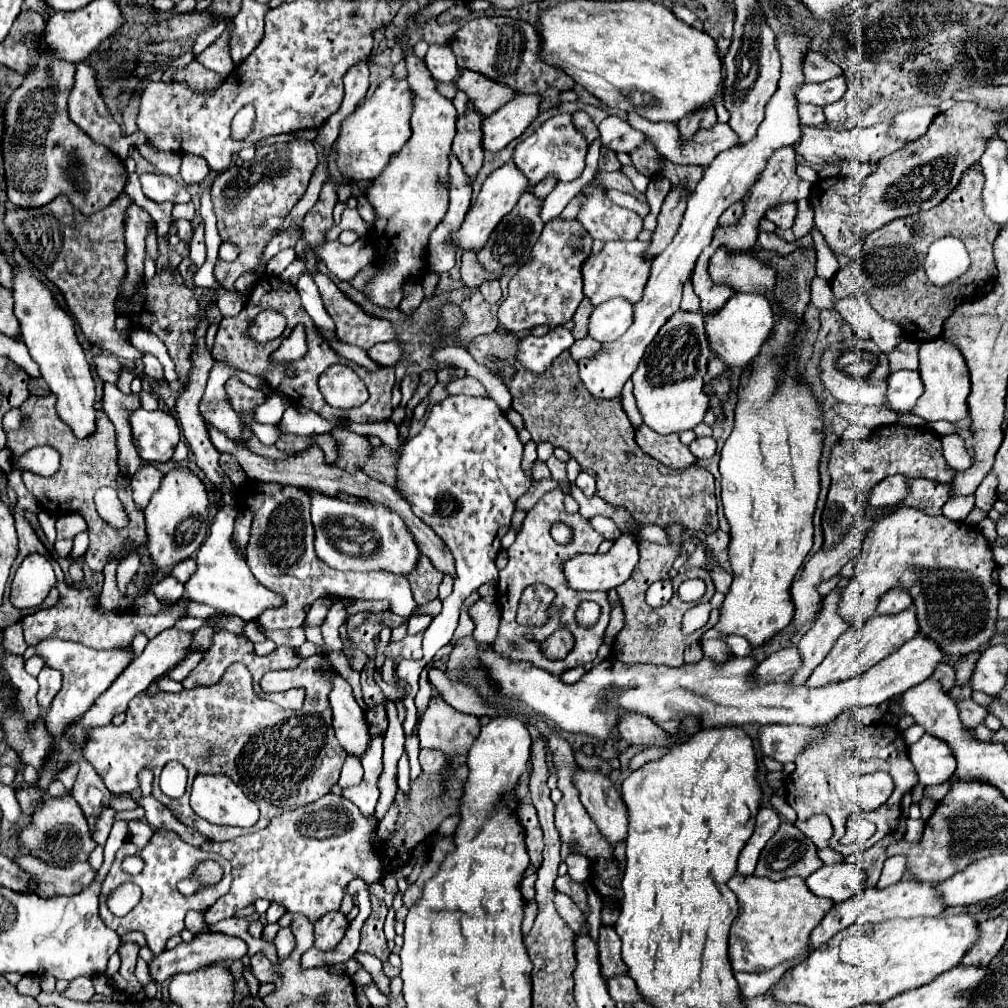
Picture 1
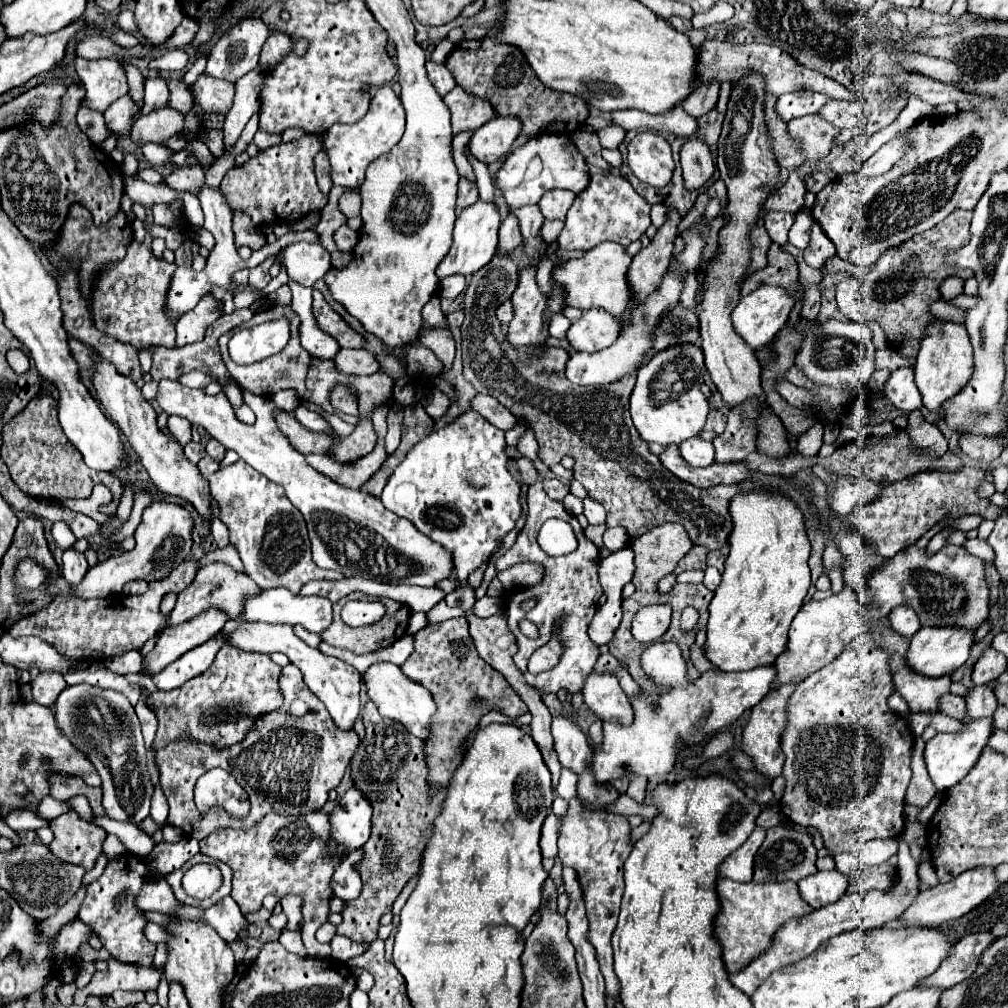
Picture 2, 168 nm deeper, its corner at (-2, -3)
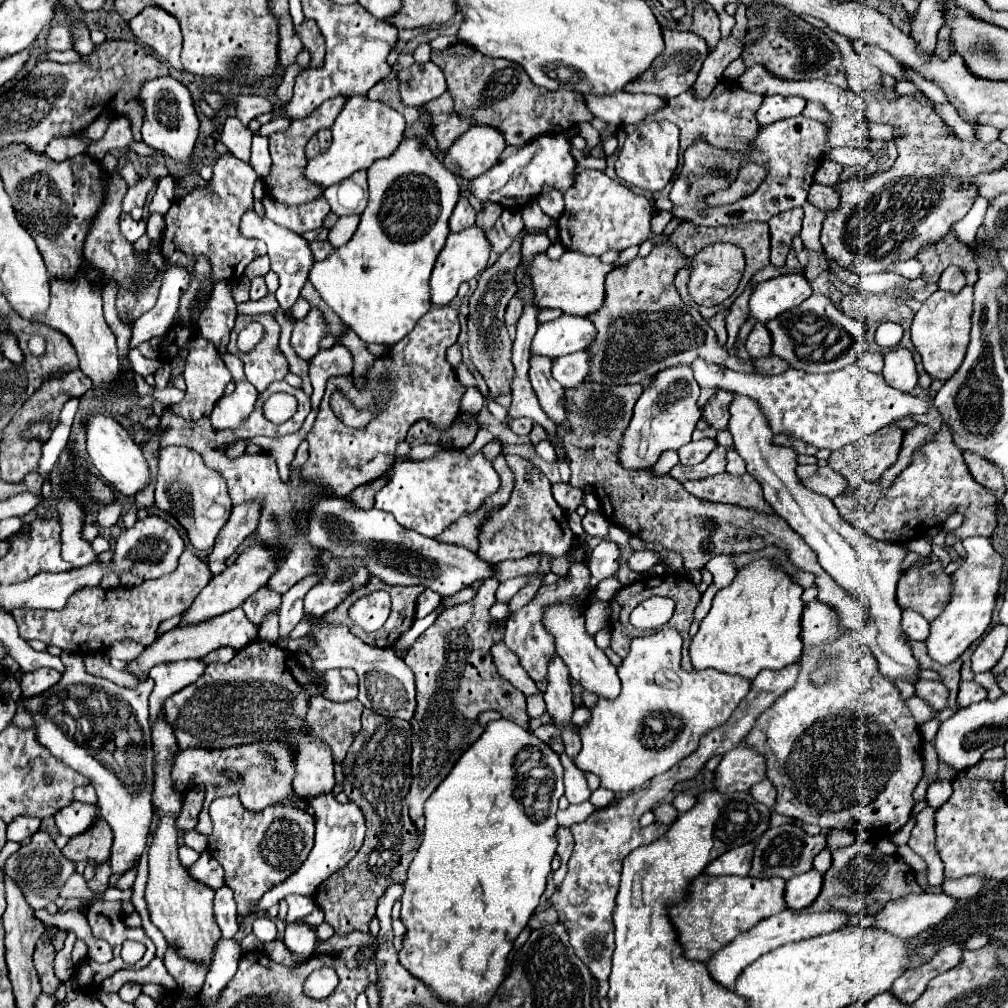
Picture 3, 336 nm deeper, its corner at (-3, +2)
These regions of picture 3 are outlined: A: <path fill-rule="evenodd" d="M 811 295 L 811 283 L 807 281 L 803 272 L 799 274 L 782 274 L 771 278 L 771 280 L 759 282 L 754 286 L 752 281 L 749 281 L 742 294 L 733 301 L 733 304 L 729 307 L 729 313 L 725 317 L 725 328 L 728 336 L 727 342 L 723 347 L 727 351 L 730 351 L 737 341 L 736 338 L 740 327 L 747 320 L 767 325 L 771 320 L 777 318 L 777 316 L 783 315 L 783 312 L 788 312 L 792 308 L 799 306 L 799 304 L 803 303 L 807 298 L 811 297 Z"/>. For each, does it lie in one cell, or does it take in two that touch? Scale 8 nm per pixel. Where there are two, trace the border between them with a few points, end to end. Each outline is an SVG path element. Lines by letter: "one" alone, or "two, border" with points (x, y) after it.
A: two, border (754, 286), (748, 298), (747, 319)

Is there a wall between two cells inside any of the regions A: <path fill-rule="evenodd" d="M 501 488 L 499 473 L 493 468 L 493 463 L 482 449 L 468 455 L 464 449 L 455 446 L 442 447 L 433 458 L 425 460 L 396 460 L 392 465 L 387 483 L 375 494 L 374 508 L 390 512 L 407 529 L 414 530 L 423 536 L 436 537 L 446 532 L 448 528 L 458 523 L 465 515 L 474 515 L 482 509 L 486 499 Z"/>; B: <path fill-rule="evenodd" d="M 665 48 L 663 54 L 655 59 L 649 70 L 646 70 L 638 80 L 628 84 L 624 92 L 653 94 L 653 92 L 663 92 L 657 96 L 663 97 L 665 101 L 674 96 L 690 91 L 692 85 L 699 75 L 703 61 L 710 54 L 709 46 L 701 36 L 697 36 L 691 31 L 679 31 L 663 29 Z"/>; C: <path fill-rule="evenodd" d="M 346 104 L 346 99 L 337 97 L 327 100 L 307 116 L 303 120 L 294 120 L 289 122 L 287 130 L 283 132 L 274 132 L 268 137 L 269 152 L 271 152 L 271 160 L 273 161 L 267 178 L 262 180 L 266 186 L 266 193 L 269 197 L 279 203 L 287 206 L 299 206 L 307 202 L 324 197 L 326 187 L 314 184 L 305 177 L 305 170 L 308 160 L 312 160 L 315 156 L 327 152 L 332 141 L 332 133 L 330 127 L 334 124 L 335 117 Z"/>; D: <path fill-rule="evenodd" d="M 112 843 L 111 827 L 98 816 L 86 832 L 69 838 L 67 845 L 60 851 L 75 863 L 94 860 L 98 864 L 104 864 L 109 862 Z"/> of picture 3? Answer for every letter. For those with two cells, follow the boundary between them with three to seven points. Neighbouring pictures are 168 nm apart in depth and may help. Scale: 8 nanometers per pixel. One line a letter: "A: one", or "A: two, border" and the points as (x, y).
A: one
B: one
C: two, border (329, 129), (322, 128), (318, 130), (308, 140), (304, 146), (304, 154), (307, 160)
D: one

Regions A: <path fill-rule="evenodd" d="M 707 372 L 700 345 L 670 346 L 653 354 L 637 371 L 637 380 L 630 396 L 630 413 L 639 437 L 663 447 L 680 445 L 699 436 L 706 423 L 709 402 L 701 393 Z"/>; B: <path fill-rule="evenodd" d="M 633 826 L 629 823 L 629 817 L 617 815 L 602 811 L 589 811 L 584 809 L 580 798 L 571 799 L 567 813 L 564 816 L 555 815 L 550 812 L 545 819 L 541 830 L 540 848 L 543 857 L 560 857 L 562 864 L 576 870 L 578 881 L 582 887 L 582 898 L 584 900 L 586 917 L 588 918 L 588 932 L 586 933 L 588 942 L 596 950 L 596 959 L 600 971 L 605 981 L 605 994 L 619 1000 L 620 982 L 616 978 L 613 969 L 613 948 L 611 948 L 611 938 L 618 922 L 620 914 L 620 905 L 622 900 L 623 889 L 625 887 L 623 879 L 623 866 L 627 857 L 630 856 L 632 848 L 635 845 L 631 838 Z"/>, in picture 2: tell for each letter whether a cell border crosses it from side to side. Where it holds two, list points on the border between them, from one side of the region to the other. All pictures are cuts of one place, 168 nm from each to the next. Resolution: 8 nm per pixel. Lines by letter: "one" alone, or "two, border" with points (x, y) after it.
A: one
B: two, border (563, 816), (556, 841), (557, 855)

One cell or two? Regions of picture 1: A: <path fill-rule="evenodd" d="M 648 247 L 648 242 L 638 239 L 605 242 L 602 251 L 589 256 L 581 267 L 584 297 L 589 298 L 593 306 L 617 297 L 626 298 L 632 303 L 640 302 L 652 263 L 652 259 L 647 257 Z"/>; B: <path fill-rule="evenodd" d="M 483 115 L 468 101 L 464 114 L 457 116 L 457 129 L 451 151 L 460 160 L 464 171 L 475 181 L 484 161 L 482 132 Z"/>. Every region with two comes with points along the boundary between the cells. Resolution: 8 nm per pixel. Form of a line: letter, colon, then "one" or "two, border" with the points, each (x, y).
A: one
B: one

